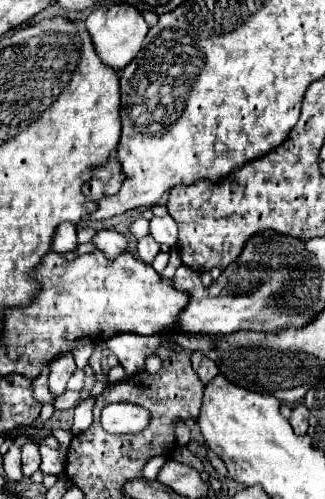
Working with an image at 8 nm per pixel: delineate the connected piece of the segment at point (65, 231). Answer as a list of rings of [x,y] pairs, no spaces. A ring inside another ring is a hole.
[[[65,222],[61,224],[55,234],[53,234],[53,242],[51,242],[51,252],[57,252],[57,254],[65,254],[65,252],[71,252],[77,248],[77,232],[75,232],[75,226],[71,222]]]

